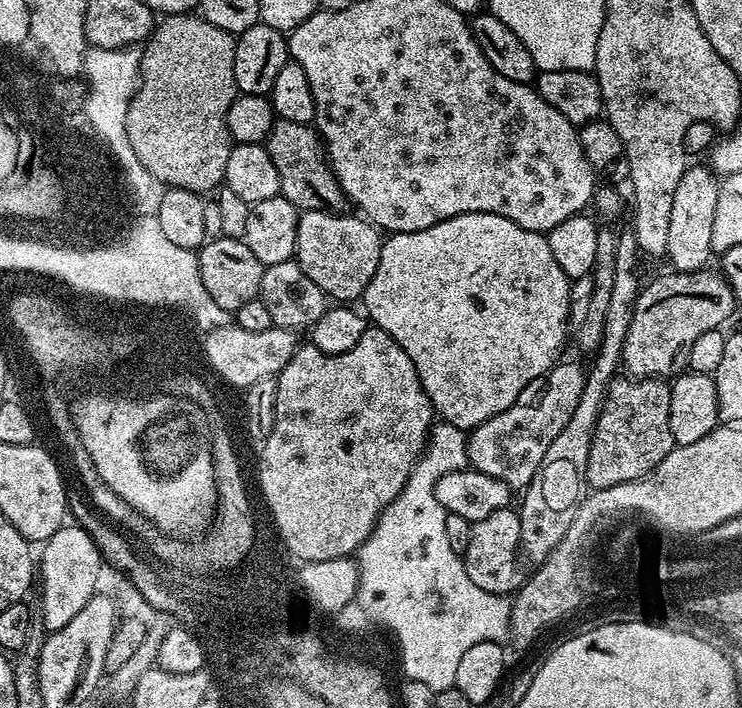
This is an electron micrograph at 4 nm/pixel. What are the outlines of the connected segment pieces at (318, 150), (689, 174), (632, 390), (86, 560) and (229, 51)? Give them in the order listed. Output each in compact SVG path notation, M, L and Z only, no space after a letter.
M277 119L264 143L276 172L278 172L280 193L296 209L317 211L327 201L336 206L342 200L342 193L335 177L328 167L317 131L309 124Z
M685 167L674 190L674 202L670 205L670 230L666 237L666 260L678 272L699 272L708 259L714 256L711 246L711 230L714 227L714 210L717 209L719 183L707 167Z
M660 378L623 379L613 379L608 385L593 430L589 458L582 468L583 479L593 489L642 479L653 472L674 446L670 432L669 385Z
M76 522L65 523L49 540L43 541L42 548L44 553L41 556L39 553L38 560L42 565L42 572L44 568L48 575L44 580L44 604L48 607L44 620L52 632L57 632L97 595L96 583L100 580L102 559L94 538Z
M199 14L168 16L167 18L161 19L154 34L156 44L147 43L141 53L140 85L136 89L135 98L132 99L128 105L127 136L130 138L130 144L134 147L134 152L138 155L140 163L146 166L147 169L150 170L150 172L167 187L181 191L191 191L197 194L206 194L208 193L207 191L212 189L214 186L221 185L226 162L228 162L229 152L232 147L232 139L229 134L229 128L226 126L226 114L229 113L229 108L236 100L239 93L237 88L237 79L234 78L233 70L236 36L226 30L218 30L218 26L214 26L210 22L206 22L204 17Z

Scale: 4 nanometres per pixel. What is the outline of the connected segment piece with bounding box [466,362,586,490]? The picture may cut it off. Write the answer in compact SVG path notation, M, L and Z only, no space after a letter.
M557 363L548 369L544 375L534 378L534 382L527 384L518 394L516 403L511 408L494 414L486 422L482 422L477 428L467 433L467 463L482 474L490 474L490 478L498 478L509 490L524 490L534 478L535 472L544 463L544 456L548 447L567 424L567 420L574 414L575 406L582 394L585 369L580 369L576 364Z

